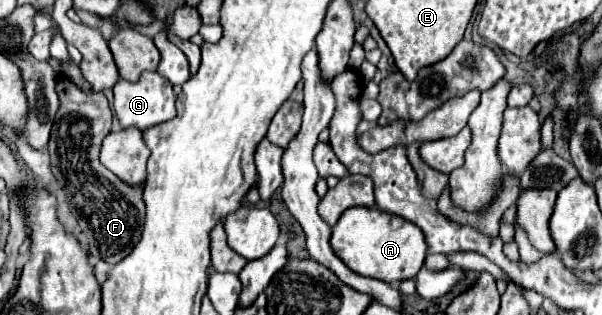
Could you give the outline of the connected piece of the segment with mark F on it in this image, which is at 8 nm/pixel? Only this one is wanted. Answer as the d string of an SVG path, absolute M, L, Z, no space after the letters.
M66 78L58 80L58 96L58 126L52 128L48 142L52 174L64 190L66 204L82 228L82 248L88 254L100 254L100 258L108 264L116 264L126 258L132 252L132 246L140 240L140 230L144 226L142 190L120 182L120 178L112 176L98 160L102 140L112 128L112 110L106 96L102 92L84 94Z

